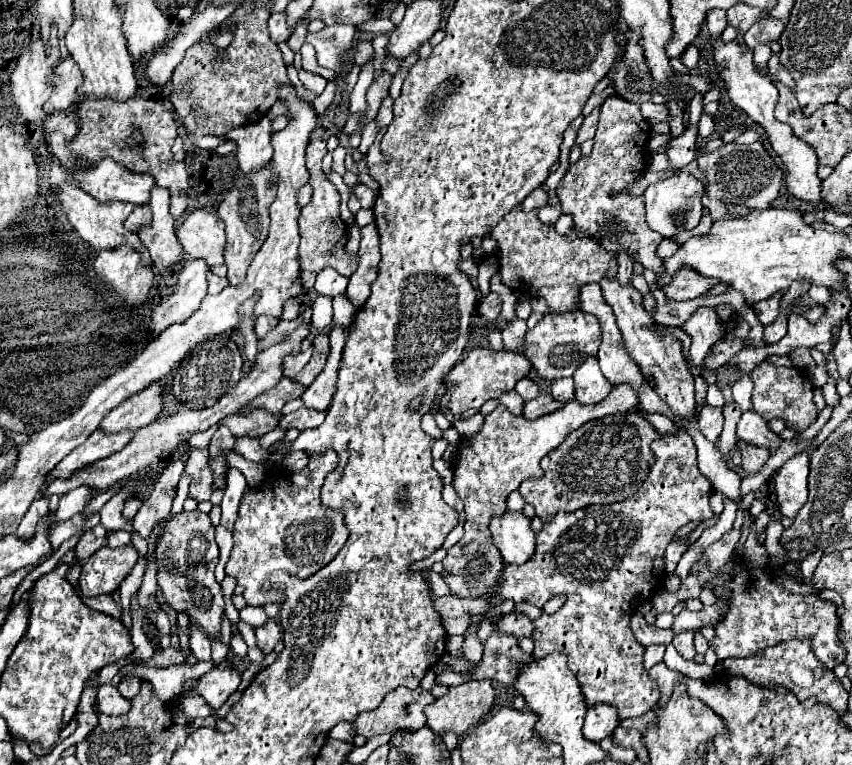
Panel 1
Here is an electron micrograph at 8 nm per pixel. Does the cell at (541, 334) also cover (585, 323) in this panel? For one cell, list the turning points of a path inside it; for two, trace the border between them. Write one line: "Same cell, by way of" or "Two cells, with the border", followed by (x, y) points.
Same cell, by way of (565, 336)

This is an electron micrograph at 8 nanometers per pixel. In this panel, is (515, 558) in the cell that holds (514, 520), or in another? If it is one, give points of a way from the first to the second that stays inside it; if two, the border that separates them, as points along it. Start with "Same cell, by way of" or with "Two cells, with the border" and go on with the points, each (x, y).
Same cell, by way of (509, 541)

